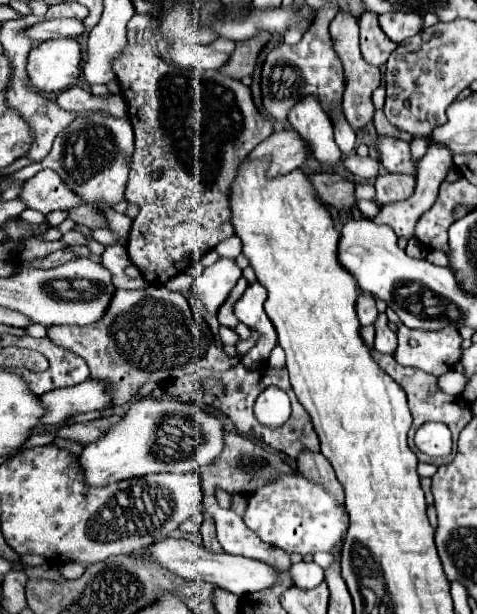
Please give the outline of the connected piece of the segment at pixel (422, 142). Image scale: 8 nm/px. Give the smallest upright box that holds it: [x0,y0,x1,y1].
[411,138,427,162]

